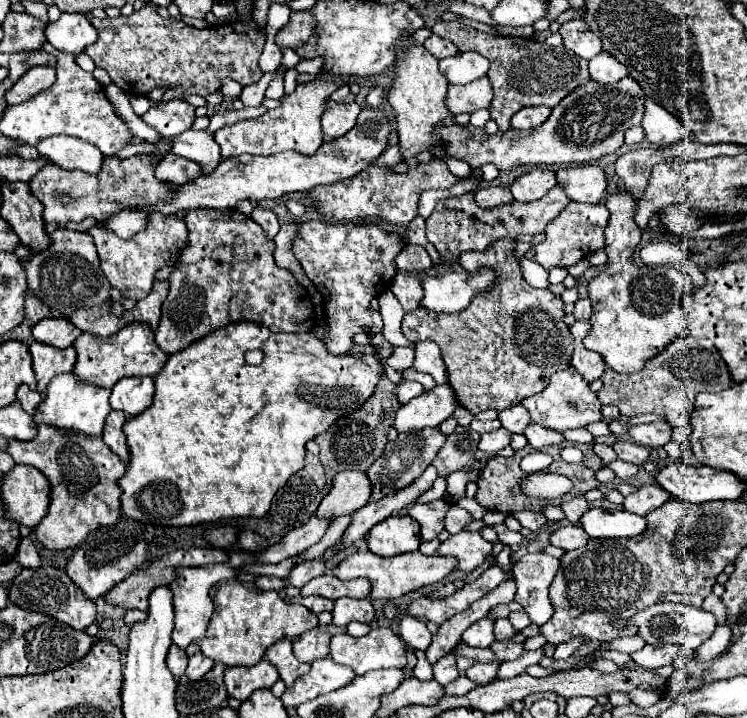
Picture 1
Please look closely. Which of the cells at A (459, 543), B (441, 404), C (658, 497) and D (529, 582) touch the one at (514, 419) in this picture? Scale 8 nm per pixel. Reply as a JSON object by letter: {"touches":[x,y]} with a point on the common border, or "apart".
{"A":"apart","B":"apart","C":"apart","D":"apart"}

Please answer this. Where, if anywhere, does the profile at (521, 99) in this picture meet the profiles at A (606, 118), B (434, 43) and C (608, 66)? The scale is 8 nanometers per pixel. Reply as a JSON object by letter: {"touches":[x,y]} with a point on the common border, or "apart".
{"A":{"touches":[573,90]},"B":{"touches":[449,40]},"C":{"touches":[588,69]}}

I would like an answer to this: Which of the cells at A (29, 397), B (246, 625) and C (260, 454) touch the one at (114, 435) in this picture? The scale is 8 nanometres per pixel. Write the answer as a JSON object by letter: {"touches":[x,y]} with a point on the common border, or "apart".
{"A":"apart","B":"apart","C":{"touches":[126,440]}}

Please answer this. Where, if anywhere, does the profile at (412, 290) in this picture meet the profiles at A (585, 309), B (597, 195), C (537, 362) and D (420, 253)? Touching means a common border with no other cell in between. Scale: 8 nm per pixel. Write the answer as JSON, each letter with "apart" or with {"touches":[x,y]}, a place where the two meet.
{"A":"apart","B":"apart","C":{"touches":[412,310]},"D":{"touches":[408,271]}}

